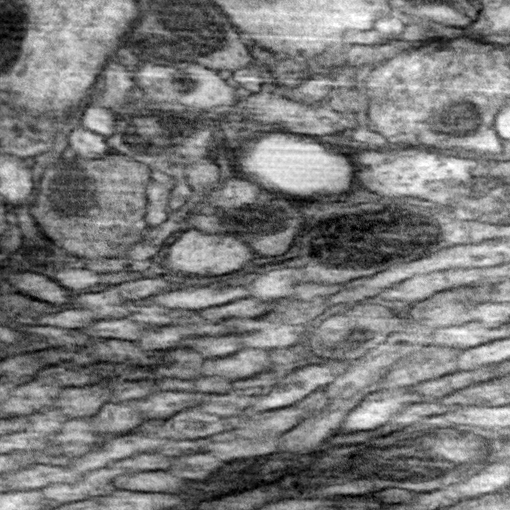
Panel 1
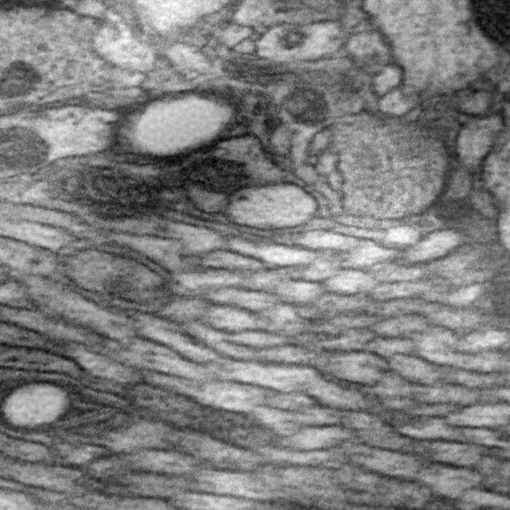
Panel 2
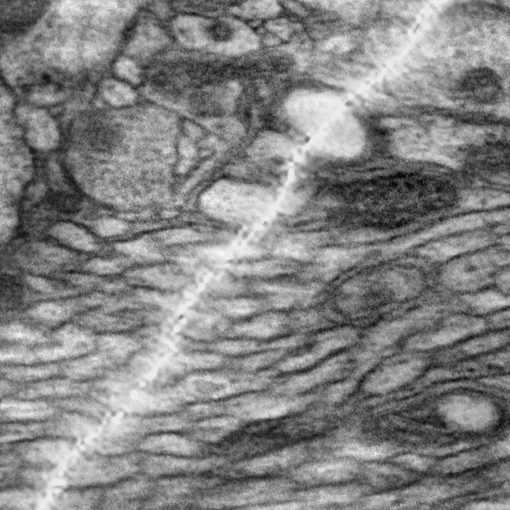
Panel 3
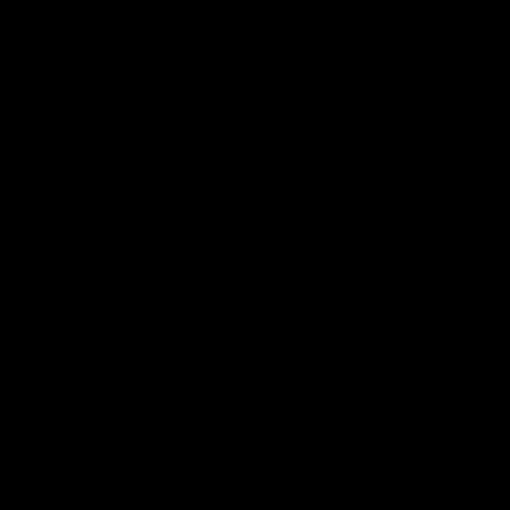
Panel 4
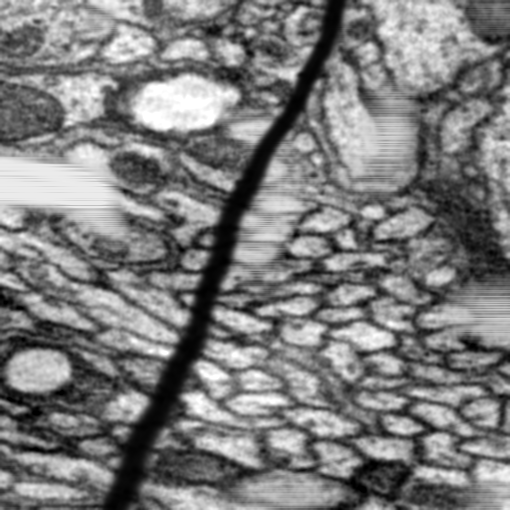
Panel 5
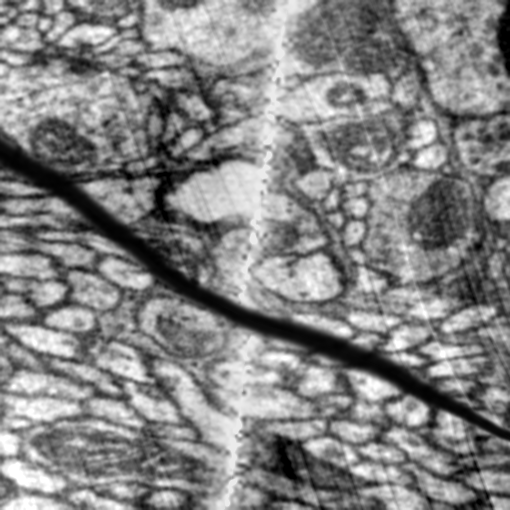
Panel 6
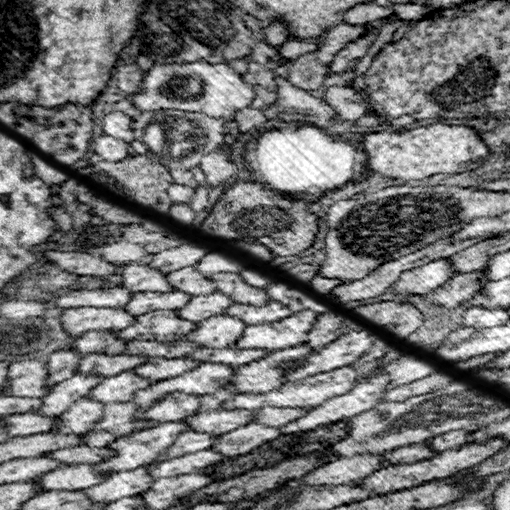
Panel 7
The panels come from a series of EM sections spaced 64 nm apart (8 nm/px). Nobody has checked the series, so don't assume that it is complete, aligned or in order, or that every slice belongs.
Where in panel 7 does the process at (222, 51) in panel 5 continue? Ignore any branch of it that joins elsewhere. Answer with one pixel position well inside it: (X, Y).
(344, 60)

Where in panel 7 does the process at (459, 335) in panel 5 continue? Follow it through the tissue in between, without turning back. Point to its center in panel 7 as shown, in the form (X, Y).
(1, 406)

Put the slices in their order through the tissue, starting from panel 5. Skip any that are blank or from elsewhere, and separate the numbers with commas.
5, 2, 3, 1, 6, 7

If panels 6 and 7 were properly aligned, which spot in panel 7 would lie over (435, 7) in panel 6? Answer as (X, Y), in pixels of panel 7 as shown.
(102, 4)

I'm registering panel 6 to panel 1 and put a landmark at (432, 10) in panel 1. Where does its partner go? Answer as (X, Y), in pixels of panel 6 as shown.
(87, 30)

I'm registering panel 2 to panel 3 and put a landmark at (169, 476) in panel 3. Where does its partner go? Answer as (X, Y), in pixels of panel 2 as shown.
(333, 469)

